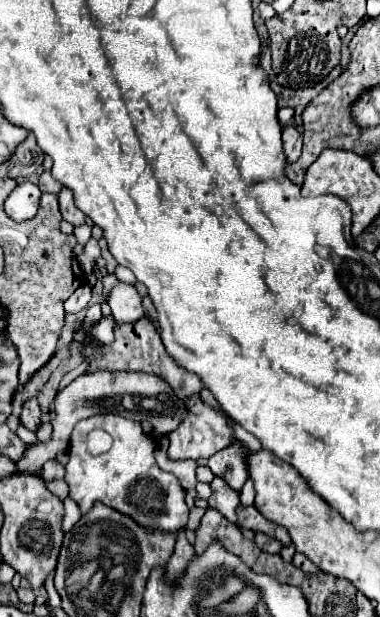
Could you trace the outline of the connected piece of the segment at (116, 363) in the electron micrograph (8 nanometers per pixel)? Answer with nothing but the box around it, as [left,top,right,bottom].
[87,317,203,399]

